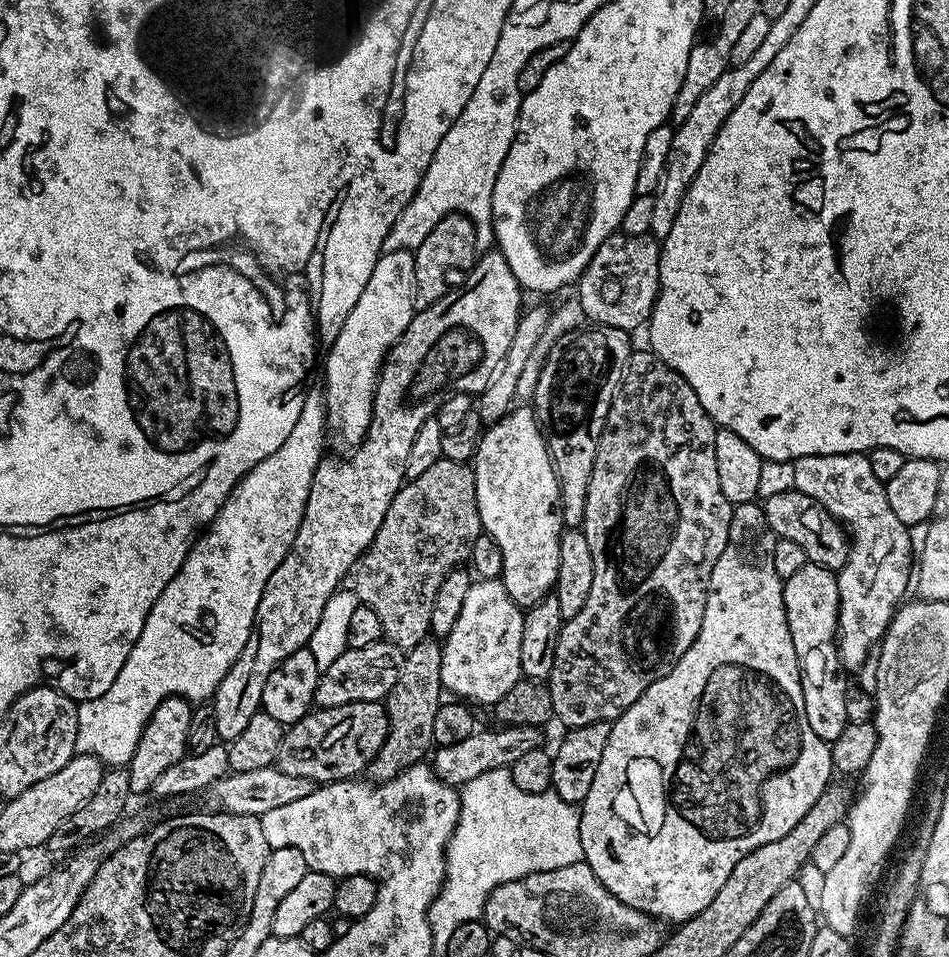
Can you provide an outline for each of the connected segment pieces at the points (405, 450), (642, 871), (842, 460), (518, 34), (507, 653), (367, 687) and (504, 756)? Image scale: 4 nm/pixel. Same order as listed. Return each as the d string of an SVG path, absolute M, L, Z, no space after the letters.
M498 250L491 251L485 256L483 253L472 265L465 275L469 276L457 292L445 292L442 298L438 298L438 302L423 305L413 315L410 326L406 326L404 337L390 349L388 358L380 369L372 421L368 433L364 435L364 441L351 449L350 454L345 455L348 456L345 460L335 460L328 454L316 468L298 534L294 534L294 542L286 558L282 558L278 570L270 574L270 582L266 582L266 590L262 590L262 598L258 602L256 624L250 638L242 654L238 654L234 666L230 666L226 678L222 678L211 701L212 713L216 715L216 734L221 741L238 738L238 734L242 734L244 727L250 723L250 718L261 711L262 686L266 686L270 670L274 670L278 662L290 658L294 650L307 645L314 634L314 626L318 626L322 618L322 610L326 610L328 600L345 583L344 575L347 572L349 575L355 569L370 542L374 542L382 526L382 518L386 518L386 510L390 510L394 494L398 494L401 484L405 483L410 446L414 446L414 437L418 435L418 430L422 430L422 422L433 419L442 402L446 402L449 396L479 394L491 382L493 374L506 358L506 350L510 350L510 338L522 315L522 289L504 255Z
M759 503L737 504L732 510L730 534L726 542L726 550L722 550L722 558L714 562L714 574L710 574L708 593L706 594L706 610L702 614L702 626L698 630L698 638L678 658L678 662L658 682L654 682L631 704L622 715L611 721L610 738L606 738L606 750L602 750L602 762L598 762L598 770L594 770L594 782L590 782L590 794L586 794L584 803L579 805L580 833L582 834L583 863L594 870L598 882L618 898L626 906L630 906L653 921L665 920L671 926L685 924L694 918L710 902L714 902L714 894L722 890L726 878L730 878L730 870L750 854L750 850L758 850L758 846L766 846L770 842L778 842L782 834L790 834L798 822L802 822L802 814L818 802L818 798L834 780L832 767L832 749L829 741L818 738L814 730L810 730L810 722L806 722L806 710L800 685L800 663L794 654L794 642L790 638L790 626L786 618L784 605L784 581L774 570L774 546L778 537L770 530L766 522L766 514Z
M847 452L798 458L794 462L794 482L795 491L826 506L829 514L844 525L850 537L848 561L838 569L836 577L840 595L836 652L841 665L849 673L856 674L870 660L892 624L898 605L905 599L904 591L910 588L914 557L909 525L898 522L894 510L890 510L890 502L886 502L885 481L876 477L867 455Z
M513 4L516 7L516 28L504 28L502 34L498 34L498 50L494 50L494 58L490 58L490 66L486 66L486 71L482 73L482 79L478 81L478 86L474 86L474 94L470 94L470 102L466 102L466 110L462 110L462 114L458 114L458 118L450 126L450 130L446 130L446 138L442 138L442 142L438 142L438 150L434 150L434 158L430 158L430 166L426 166L426 174L422 174L422 182L418 186L418 190L414 194L414 198L406 206L406 210L402 210L402 214L398 218L398 222L394 222L394 226L390 230L390 234L386 238L384 248L389 252L398 250L399 248L408 248L410 242L419 242L426 238L426 234L430 234L430 230L434 230L434 226L438 226L438 222L442 222L442 218L453 214L459 214L470 218L470 222L476 227L477 237L486 238L492 236L492 199L494 198L494 182L498 178L498 170L502 170L502 162L506 158L506 154L512 145L512 139L516 137L516 119L520 116L520 101L522 95L518 90L518 76L522 68L526 66L526 62L534 54L538 54L544 47L550 47L548 36L556 36L556 20L574 20L572 18L572 4L548 4L548 12L540 12L540 4L532 4L532 12L524 12L524 4Z
M477 579L462 602L462 614L454 622L454 630L443 641L441 654L441 682L456 698L477 700L480 704L495 706L522 678L522 626L524 612L506 594L503 579Z
M381 638L370 646L345 648L341 656L334 658L334 662L330 662L330 666L321 671L316 687L315 707L337 708L352 702L383 701L398 680L405 653L405 649L399 648L387 638Z
M511 725L497 729L475 730L461 742L437 747L430 760L431 767L436 769L436 776L442 778L448 785L460 788L471 778L476 778L488 770L511 767L512 763L522 758L527 751L541 747L544 742L543 731L540 728Z

